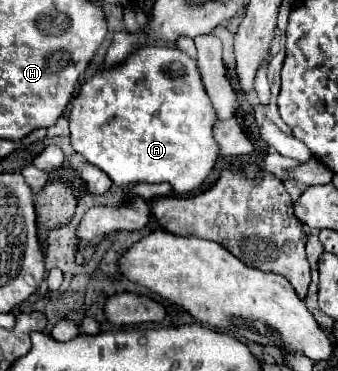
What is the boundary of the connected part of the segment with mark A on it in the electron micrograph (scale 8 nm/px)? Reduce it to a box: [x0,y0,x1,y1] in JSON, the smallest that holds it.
[70,44,218,194]

